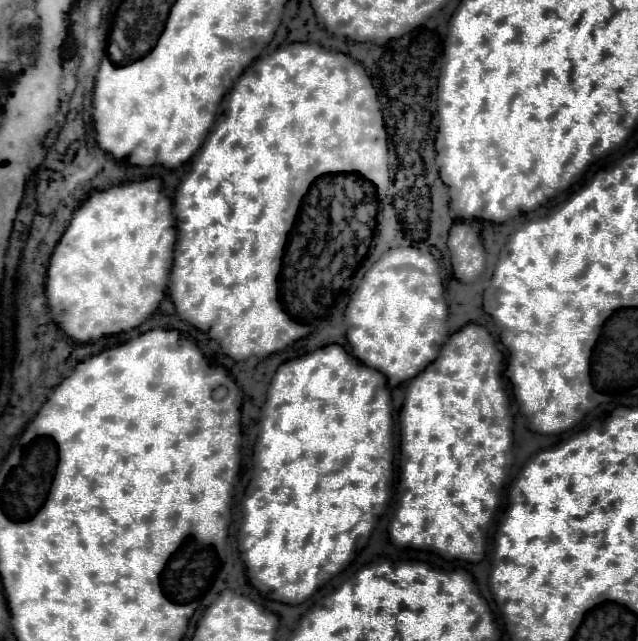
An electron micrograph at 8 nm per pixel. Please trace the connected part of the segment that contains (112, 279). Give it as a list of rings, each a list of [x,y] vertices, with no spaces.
[[[157,180],[119,184],[105,192],[93,192],[91,198],[75,210],[65,234],[51,254],[45,288],[51,318],[67,338],[87,344],[109,334],[129,332],[143,324],[165,298],[173,260],[175,220],[171,214],[171,200],[159,186]]]

